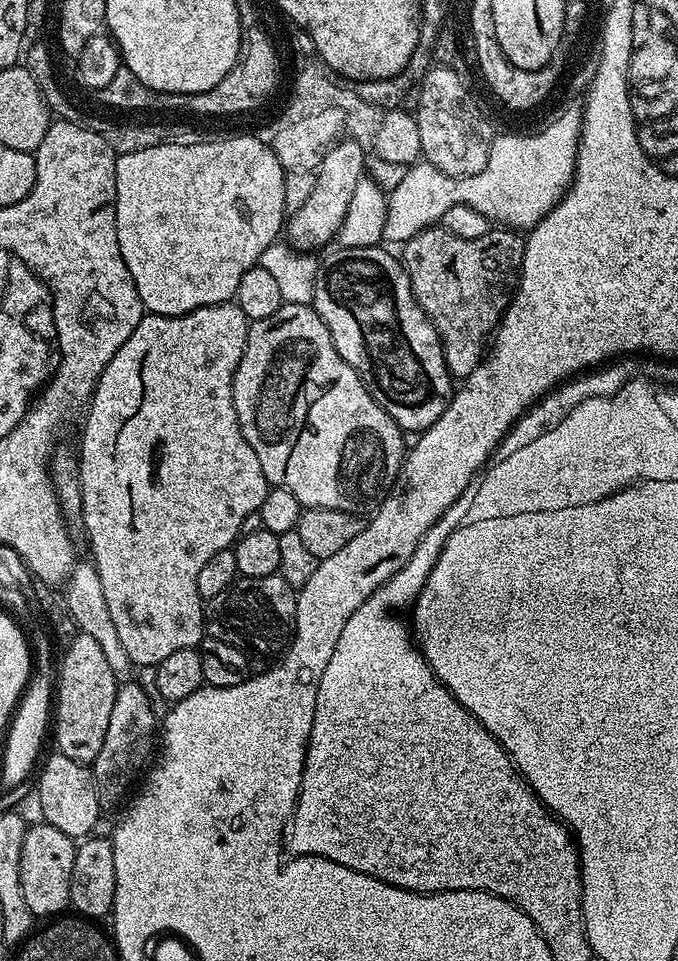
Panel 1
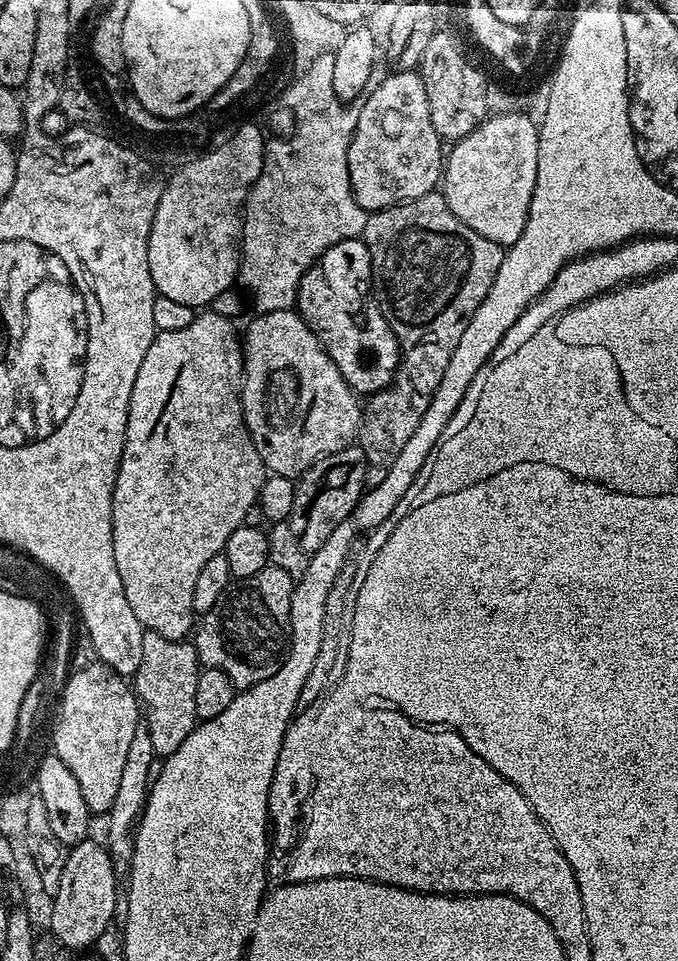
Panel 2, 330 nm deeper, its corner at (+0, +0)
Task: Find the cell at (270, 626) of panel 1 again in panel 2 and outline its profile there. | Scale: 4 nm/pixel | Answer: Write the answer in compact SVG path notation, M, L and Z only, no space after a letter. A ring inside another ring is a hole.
M269 566L245 580L236 580L194 628L196 656L206 668L220 668L237 689L252 688L278 674L292 648L290 602L294 581L286 570Z

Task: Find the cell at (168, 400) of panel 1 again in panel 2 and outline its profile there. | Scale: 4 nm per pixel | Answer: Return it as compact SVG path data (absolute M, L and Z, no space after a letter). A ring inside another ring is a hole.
M204 310L196 314L188 326L183 326L180 330L157 331L154 342L150 342L150 350L146 350L146 358L142 358L142 366L138 369L138 378L134 378L134 390L130 390L126 442L122 446L122 458L112 491L114 562L118 565L118 578L122 578L122 590L126 594L126 602L130 602L130 610L134 610L134 618L138 618L138 622L145 630L154 634L162 634L162 638L170 638L171 640L185 639L193 631L194 613L192 607L194 606L194 585L198 582L198 574L202 571L202 566L206 566L206 562L210 562L210 558L223 553L230 534L234 534L234 530L242 527L246 518L246 510L250 510L250 506L257 504L260 499L262 482L266 475L262 458L250 438L248 427L244 421L242 403L244 350L241 333L238 328L236 332L235 326L236 324L231 319Z

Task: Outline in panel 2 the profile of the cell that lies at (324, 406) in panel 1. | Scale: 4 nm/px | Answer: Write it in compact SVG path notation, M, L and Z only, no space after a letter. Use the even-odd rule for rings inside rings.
M287 308L253 315L248 329L242 332L244 379L242 403L244 421L250 438L262 458L265 469L277 476L299 478L324 456L349 447L360 431L362 404L357 393L342 378L338 366L320 345L320 339L301 318L299 311Z

